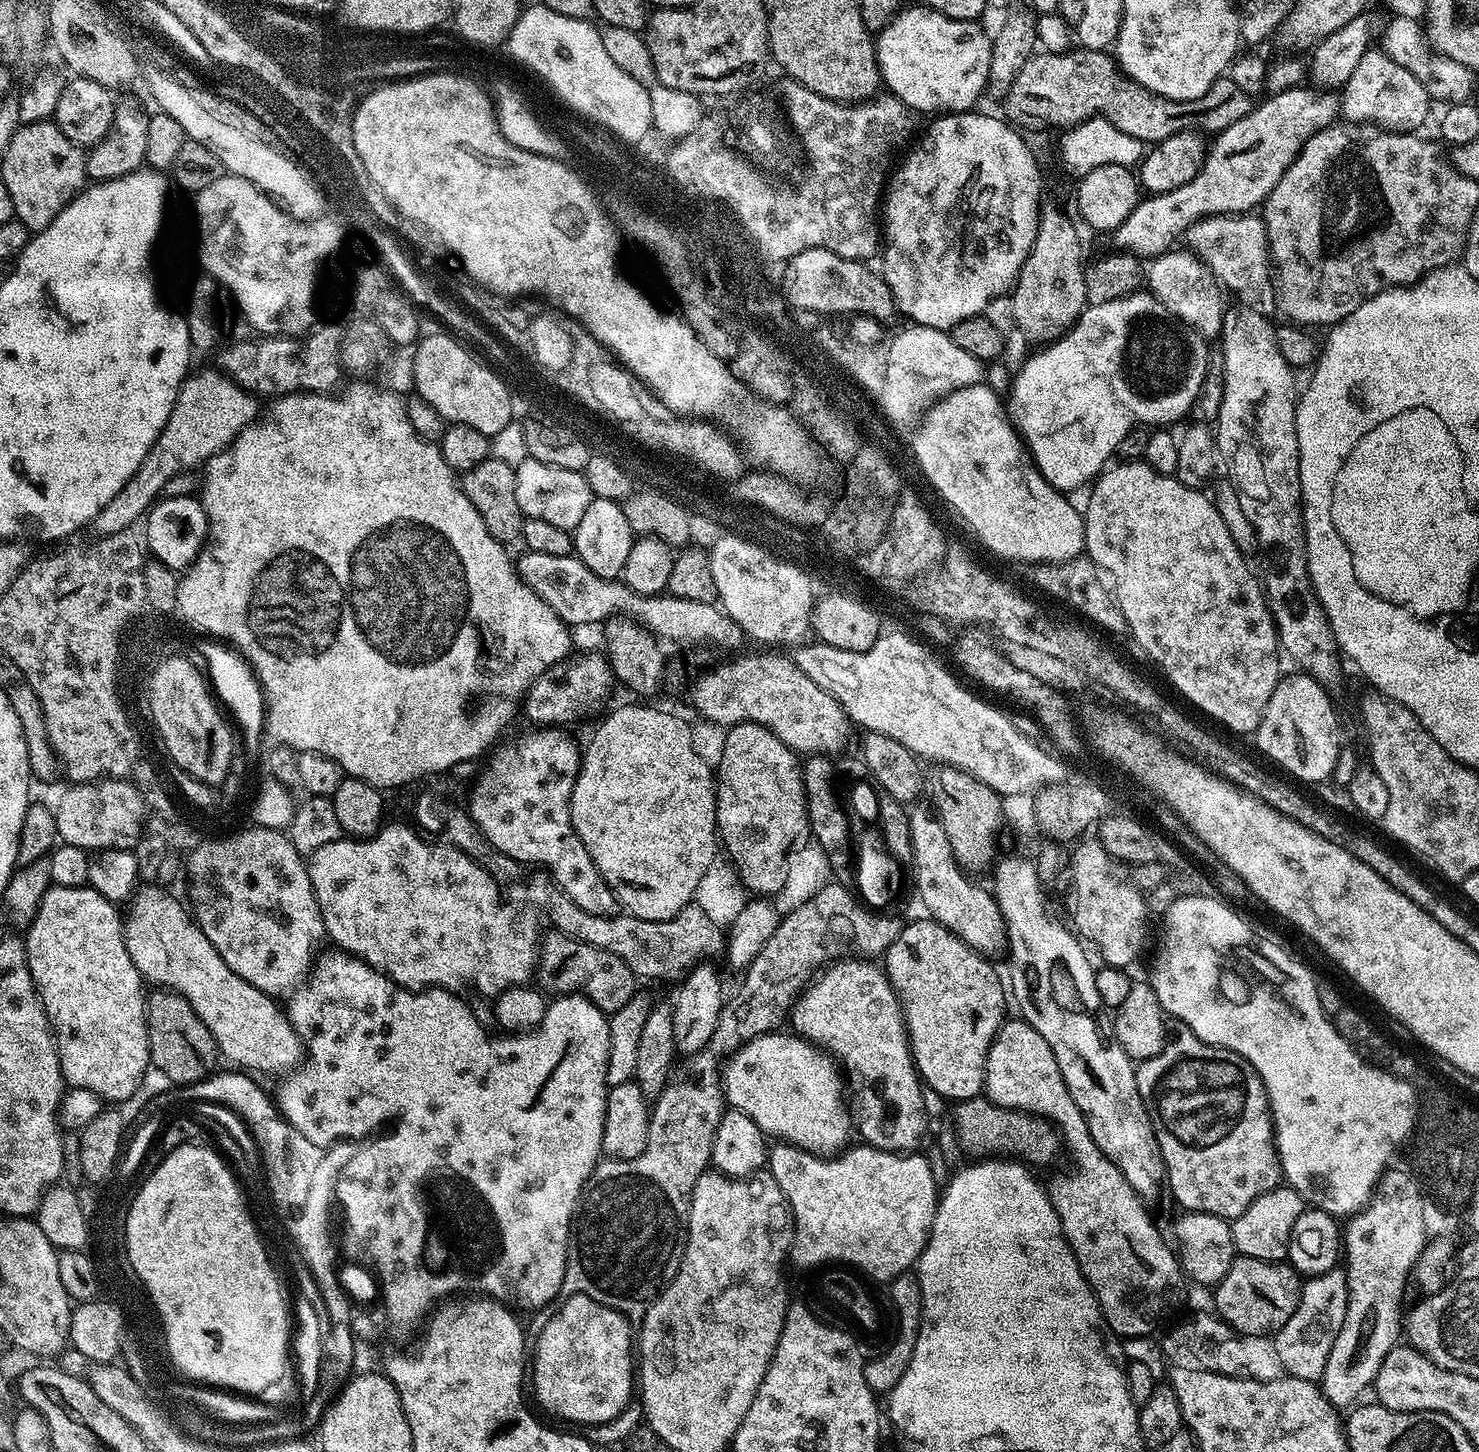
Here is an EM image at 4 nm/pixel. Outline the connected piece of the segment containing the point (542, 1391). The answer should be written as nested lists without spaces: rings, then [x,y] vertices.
[[[586,1294],[568,1296],[565,1301],[545,1322],[536,1340],[534,1362],[530,1364],[530,1382],[534,1384],[537,1402],[546,1413],[583,1426],[605,1424],[628,1407],[634,1394],[634,1332],[628,1329],[628,1317]]]

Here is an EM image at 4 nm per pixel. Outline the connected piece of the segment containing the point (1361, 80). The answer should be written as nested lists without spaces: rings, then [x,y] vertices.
[[[1369,50],[1362,54],[1354,74],[1344,83],[1340,96],[1343,119],[1358,124],[1375,124],[1385,130],[1409,134],[1420,130],[1428,116],[1430,92],[1425,81],[1414,78],[1410,70],[1398,66],[1382,50]]]

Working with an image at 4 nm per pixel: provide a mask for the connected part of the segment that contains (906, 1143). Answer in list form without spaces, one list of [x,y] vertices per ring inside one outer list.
[[[849,958],[833,963],[831,966],[825,967],[805,987],[802,995],[792,1006],[790,1013],[790,1024],[793,1024],[795,1031],[799,1033],[803,1039],[827,1050],[837,1061],[842,1063],[843,1069],[846,1071],[846,1084],[849,1089],[856,1091],[856,1097],[850,1100],[850,1115],[854,1121],[855,1131],[860,1132],[860,1136],[865,1145],[870,1148],[881,1148],[884,1152],[899,1152],[901,1154],[912,1154],[917,1151],[916,1148],[924,1140],[924,1135],[928,1132],[928,1108],[924,1105],[924,1092],[919,1072],[916,1071],[916,1065],[912,1063],[912,1050],[908,1047],[908,1034],[904,1026],[904,1014],[900,1010],[900,1000],[896,997],[896,992],[892,988],[892,984],[888,981],[888,973],[883,967],[874,965],[864,958]]]

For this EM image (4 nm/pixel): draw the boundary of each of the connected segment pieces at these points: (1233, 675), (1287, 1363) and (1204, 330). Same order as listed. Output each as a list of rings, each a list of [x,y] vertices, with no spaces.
[[[1120,462],[1117,465],[1117,468],[1109,467],[1100,473],[1095,483],[1091,485],[1092,493],[1088,496],[1088,505],[1083,505],[1084,552],[1088,559],[1093,560],[1098,566],[1102,566],[1102,570],[1106,570],[1110,574],[1111,591],[1116,592],[1114,604],[1123,623],[1126,628],[1128,624],[1137,646],[1168,675],[1169,682],[1194,707],[1201,708],[1206,715],[1213,716],[1218,723],[1225,724],[1230,731],[1255,733],[1256,728],[1260,725],[1266,702],[1276,689],[1276,683],[1282,678],[1282,671],[1280,672],[1282,649],[1279,640],[1276,639],[1276,623],[1272,621],[1268,602],[1264,598],[1264,590],[1257,573],[1255,576],[1248,569],[1248,564],[1244,561],[1247,560],[1245,553],[1240,552],[1235,544],[1211,495],[1203,496],[1205,493],[1201,489],[1186,486],[1175,476],[1158,474],[1151,466],[1143,462]]]
[[[1343,1267],[1331,1268],[1320,1276],[1303,1281],[1300,1301],[1294,1314],[1290,1314],[1288,1321],[1274,1334],[1279,1361],[1282,1362],[1287,1375],[1313,1382],[1323,1377],[1326,1358],[1330,1354],[1330,1346],[1334,1346],[1334,1338],[1338,1338],[1338,1330],[1344,1321],[1347,1305],[1348,1286]]]
[[[1169,250],[1151,261],[1146,268],[1146,288],[1176,319],[1205,338],[1219,337],[1224,330],[1225,293],[1212,271],[1190,250]]]

